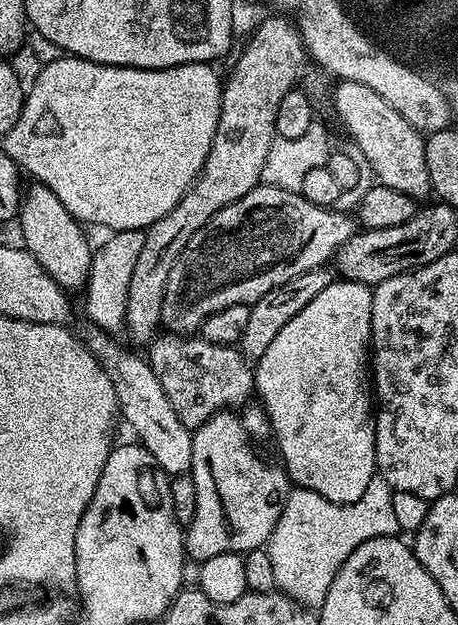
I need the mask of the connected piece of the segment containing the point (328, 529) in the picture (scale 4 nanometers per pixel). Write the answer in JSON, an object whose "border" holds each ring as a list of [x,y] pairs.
{"border":[[[378,477],[371,479],[369,489],[365,489],[365,493],[352,503],[334,503],[321,497],[321,493],[295,487],[288,494],[285,509],[281,509],[281,517],[272,533],[275,547],[283,547],[283,585],[278,590],[291,587],[287,595],[301,606],[322,607],[325,593],[329,585],[333,585],[333,577],[337,577],[337,569],[341,569],[357,545],[373,537],[400,534],[395,499],[396,492]]]}

